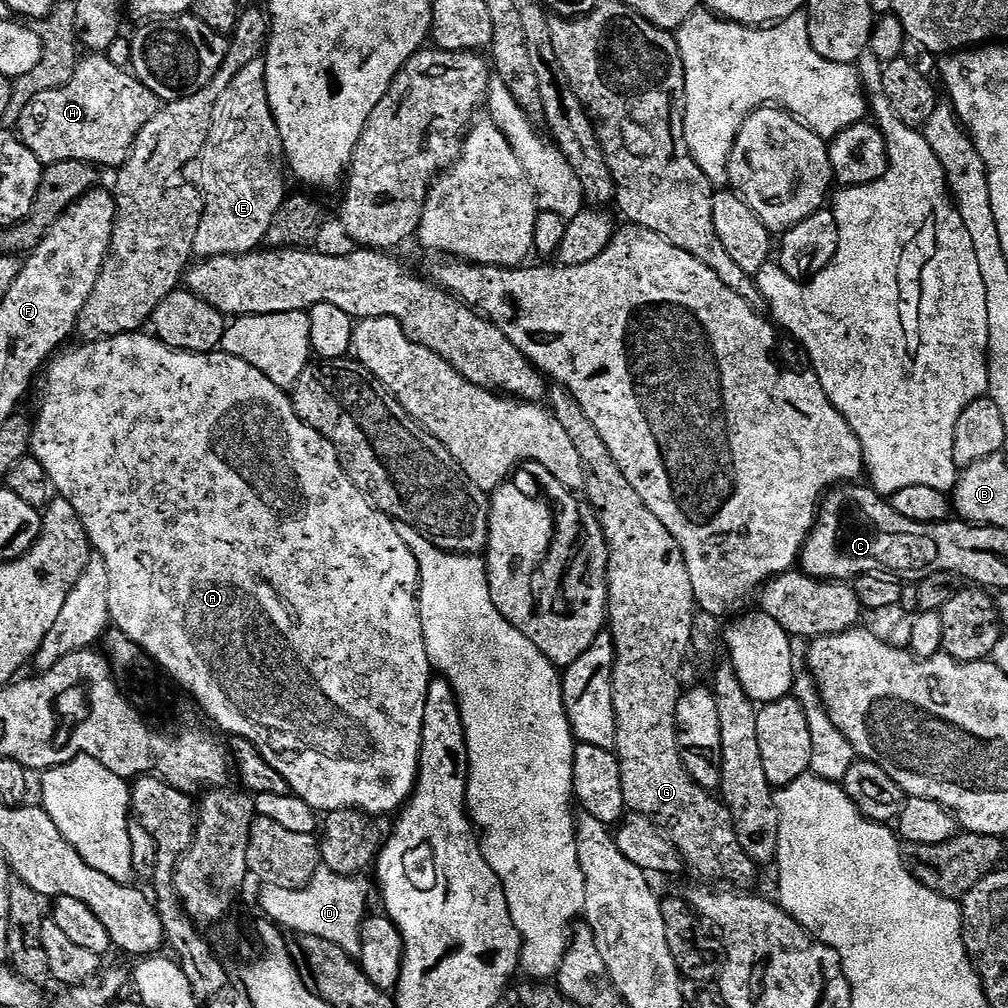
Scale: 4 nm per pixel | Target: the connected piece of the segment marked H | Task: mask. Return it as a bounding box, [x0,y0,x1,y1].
[15,54,162,170]

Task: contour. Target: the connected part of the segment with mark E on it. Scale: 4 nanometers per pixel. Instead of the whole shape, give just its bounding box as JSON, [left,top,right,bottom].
[193,59,286,257]

